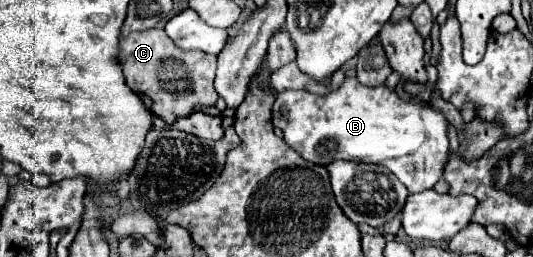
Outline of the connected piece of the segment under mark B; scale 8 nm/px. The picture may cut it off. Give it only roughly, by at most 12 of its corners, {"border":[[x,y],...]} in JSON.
{"border":[[285,90],[273,126],[319,166],[387,166],[433,190],[447,118],[395,90]]}

